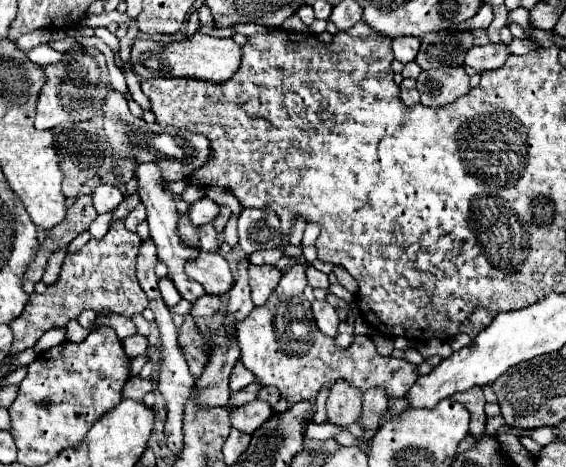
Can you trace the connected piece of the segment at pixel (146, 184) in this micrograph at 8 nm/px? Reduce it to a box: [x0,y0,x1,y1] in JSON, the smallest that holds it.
[134,163,206,303]

